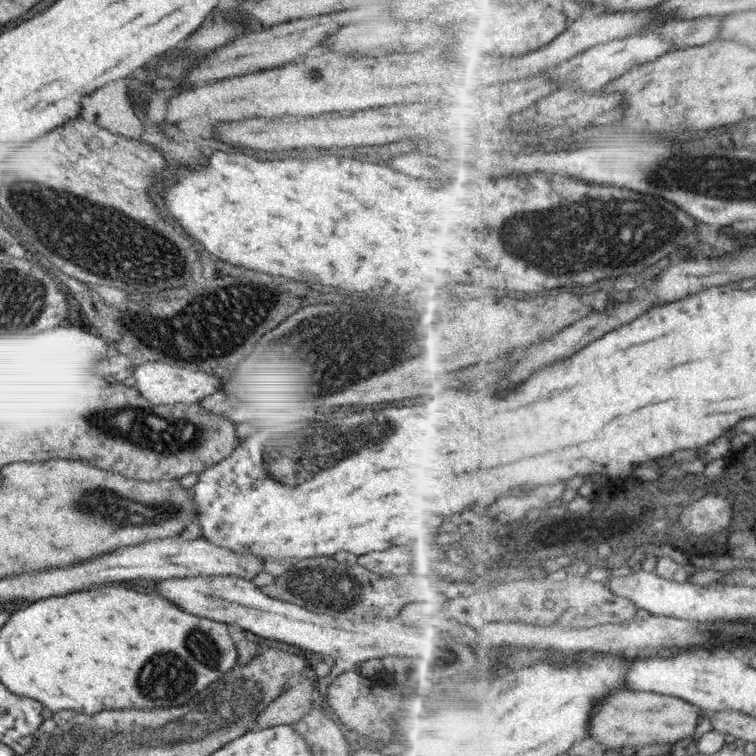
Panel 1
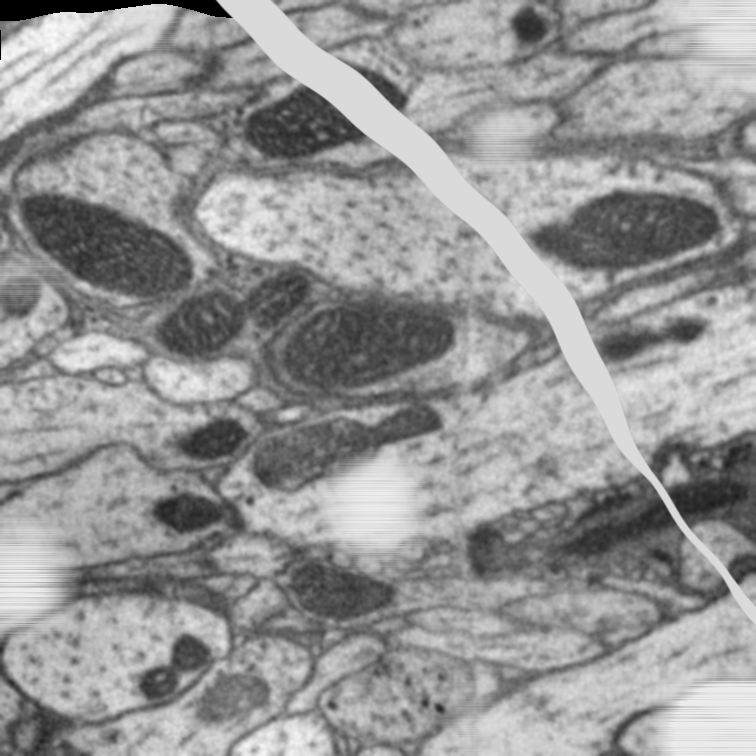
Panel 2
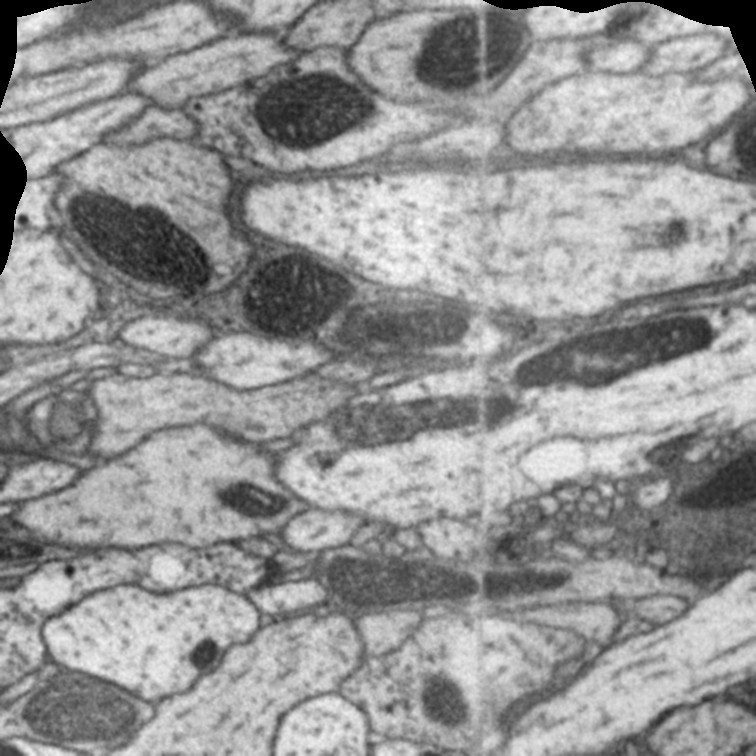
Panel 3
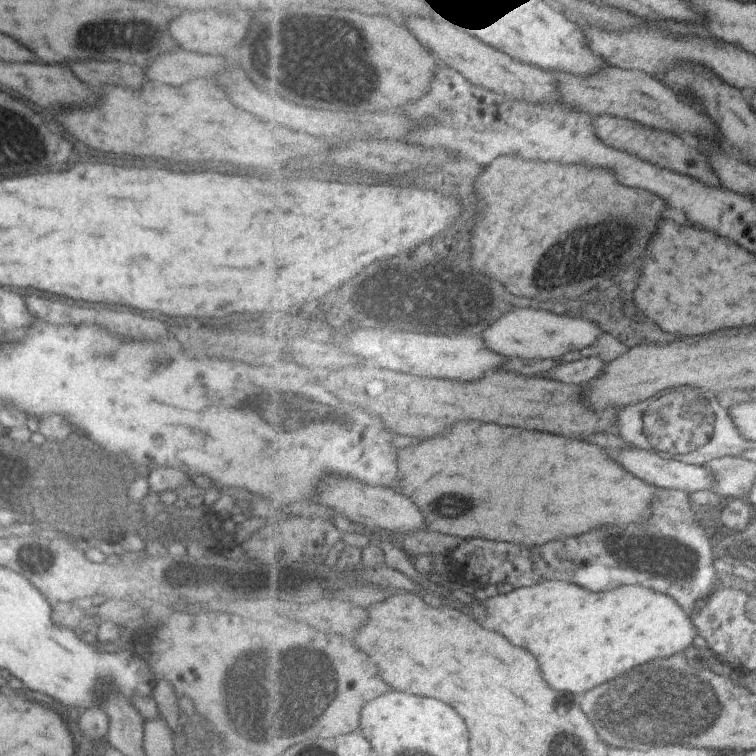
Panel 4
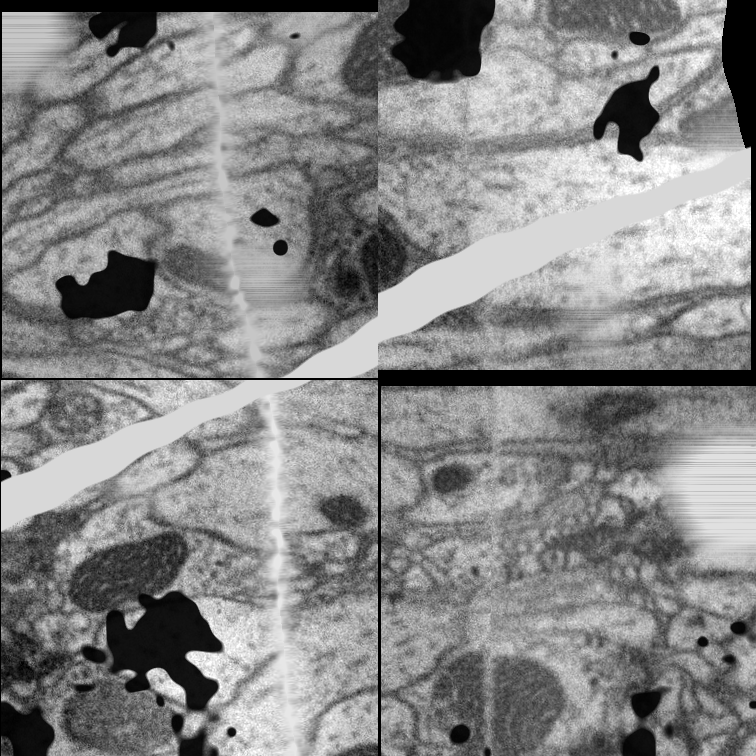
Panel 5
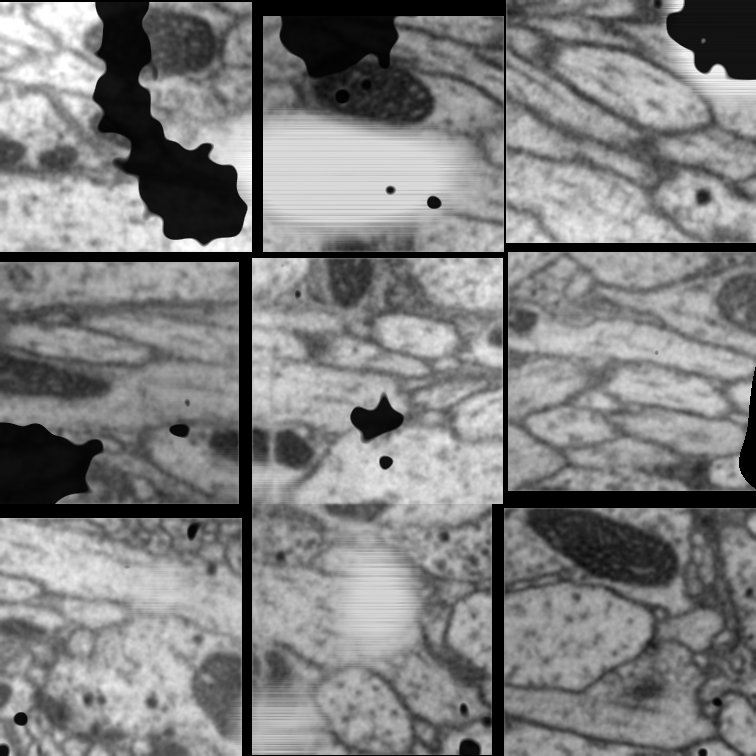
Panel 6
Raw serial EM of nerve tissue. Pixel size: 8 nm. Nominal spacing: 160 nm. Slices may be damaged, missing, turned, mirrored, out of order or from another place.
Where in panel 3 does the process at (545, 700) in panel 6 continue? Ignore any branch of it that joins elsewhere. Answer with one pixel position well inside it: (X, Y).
(73, 710)

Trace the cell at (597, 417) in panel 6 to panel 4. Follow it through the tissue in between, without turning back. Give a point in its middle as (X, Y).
(654, 470)

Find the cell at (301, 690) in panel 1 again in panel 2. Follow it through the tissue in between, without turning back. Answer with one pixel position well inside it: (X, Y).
(362, 649)

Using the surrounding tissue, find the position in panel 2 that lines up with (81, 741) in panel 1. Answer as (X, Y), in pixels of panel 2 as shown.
(61, 751)

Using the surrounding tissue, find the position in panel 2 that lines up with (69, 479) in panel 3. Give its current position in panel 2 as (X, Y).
(61, 486)

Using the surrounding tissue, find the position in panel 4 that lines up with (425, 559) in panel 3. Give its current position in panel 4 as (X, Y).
(330, 559)

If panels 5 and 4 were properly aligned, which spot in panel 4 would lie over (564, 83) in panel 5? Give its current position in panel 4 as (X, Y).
(177, 116)

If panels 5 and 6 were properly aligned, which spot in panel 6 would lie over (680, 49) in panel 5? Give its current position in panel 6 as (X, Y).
(62, 80)

